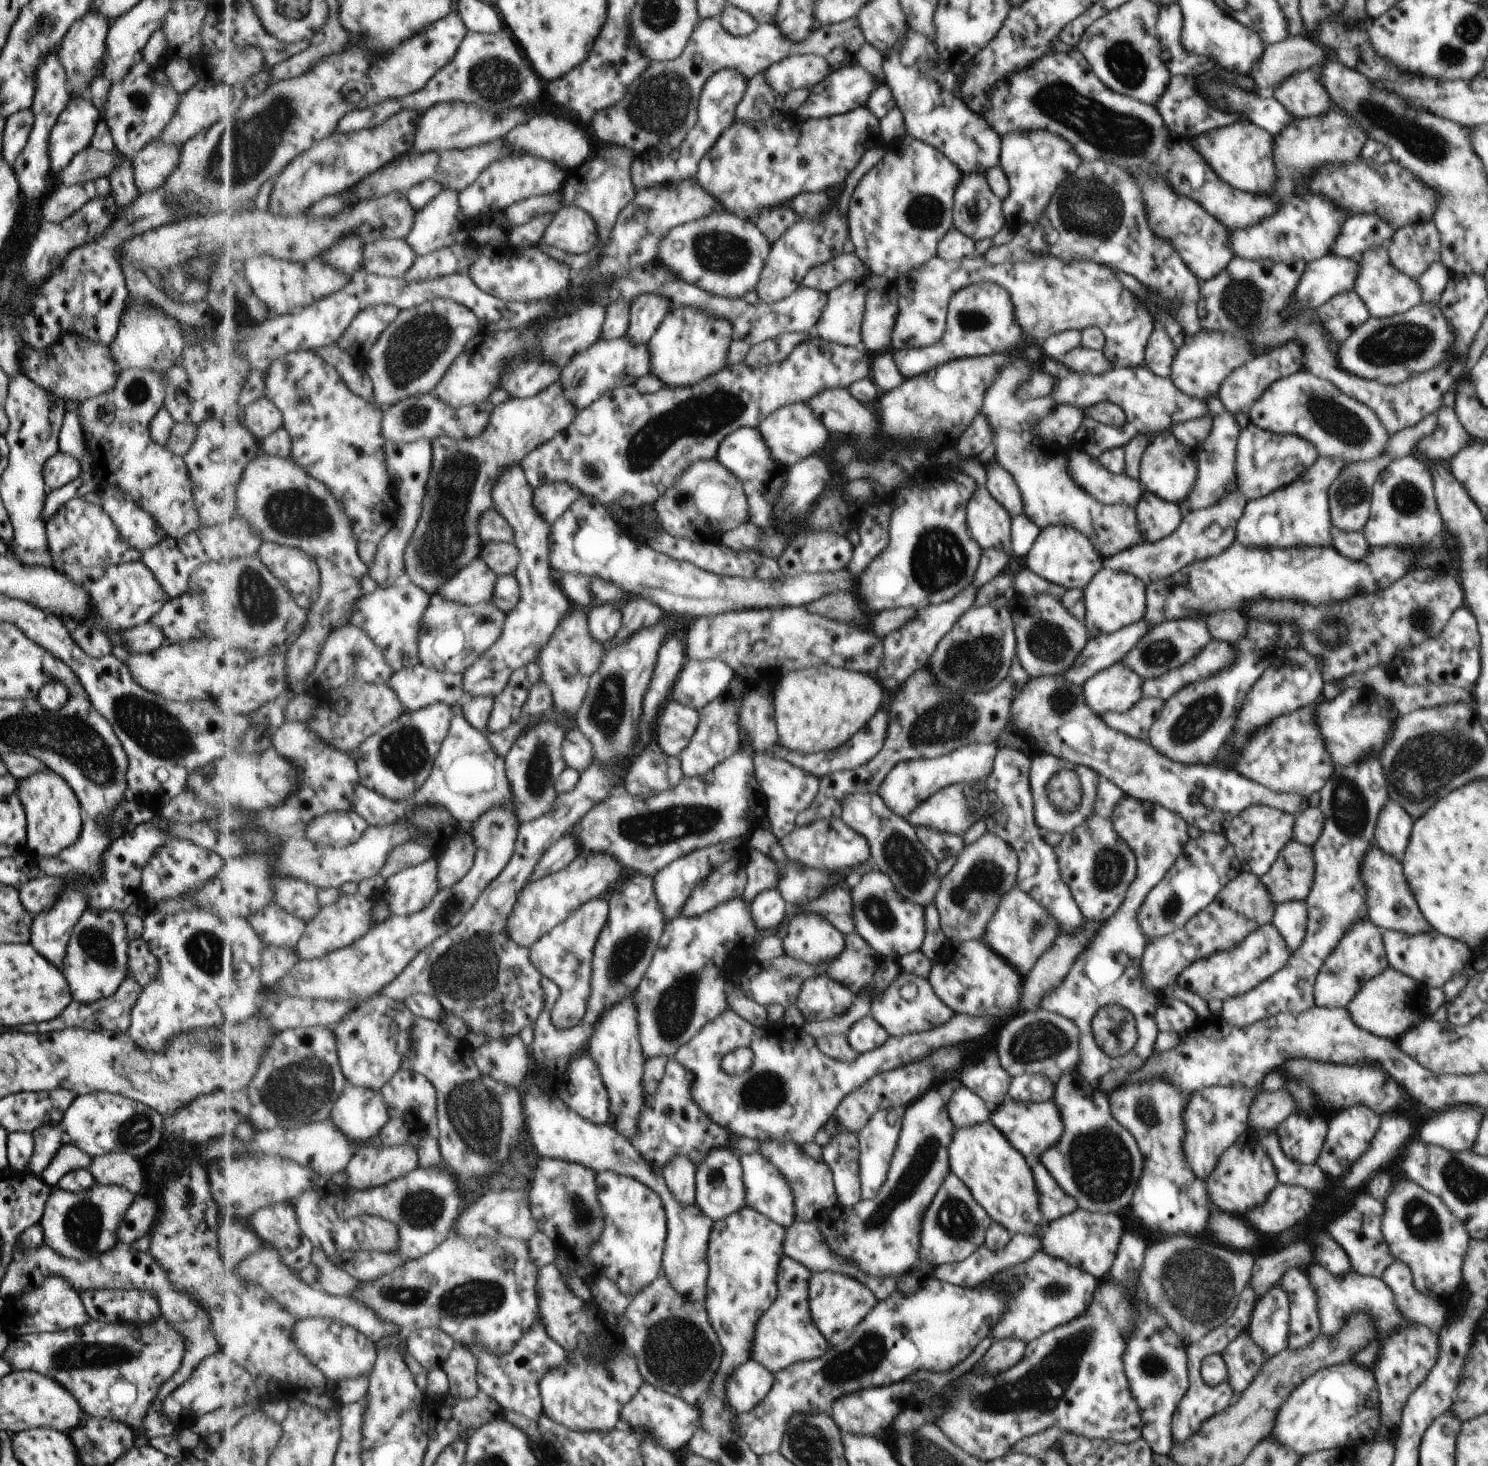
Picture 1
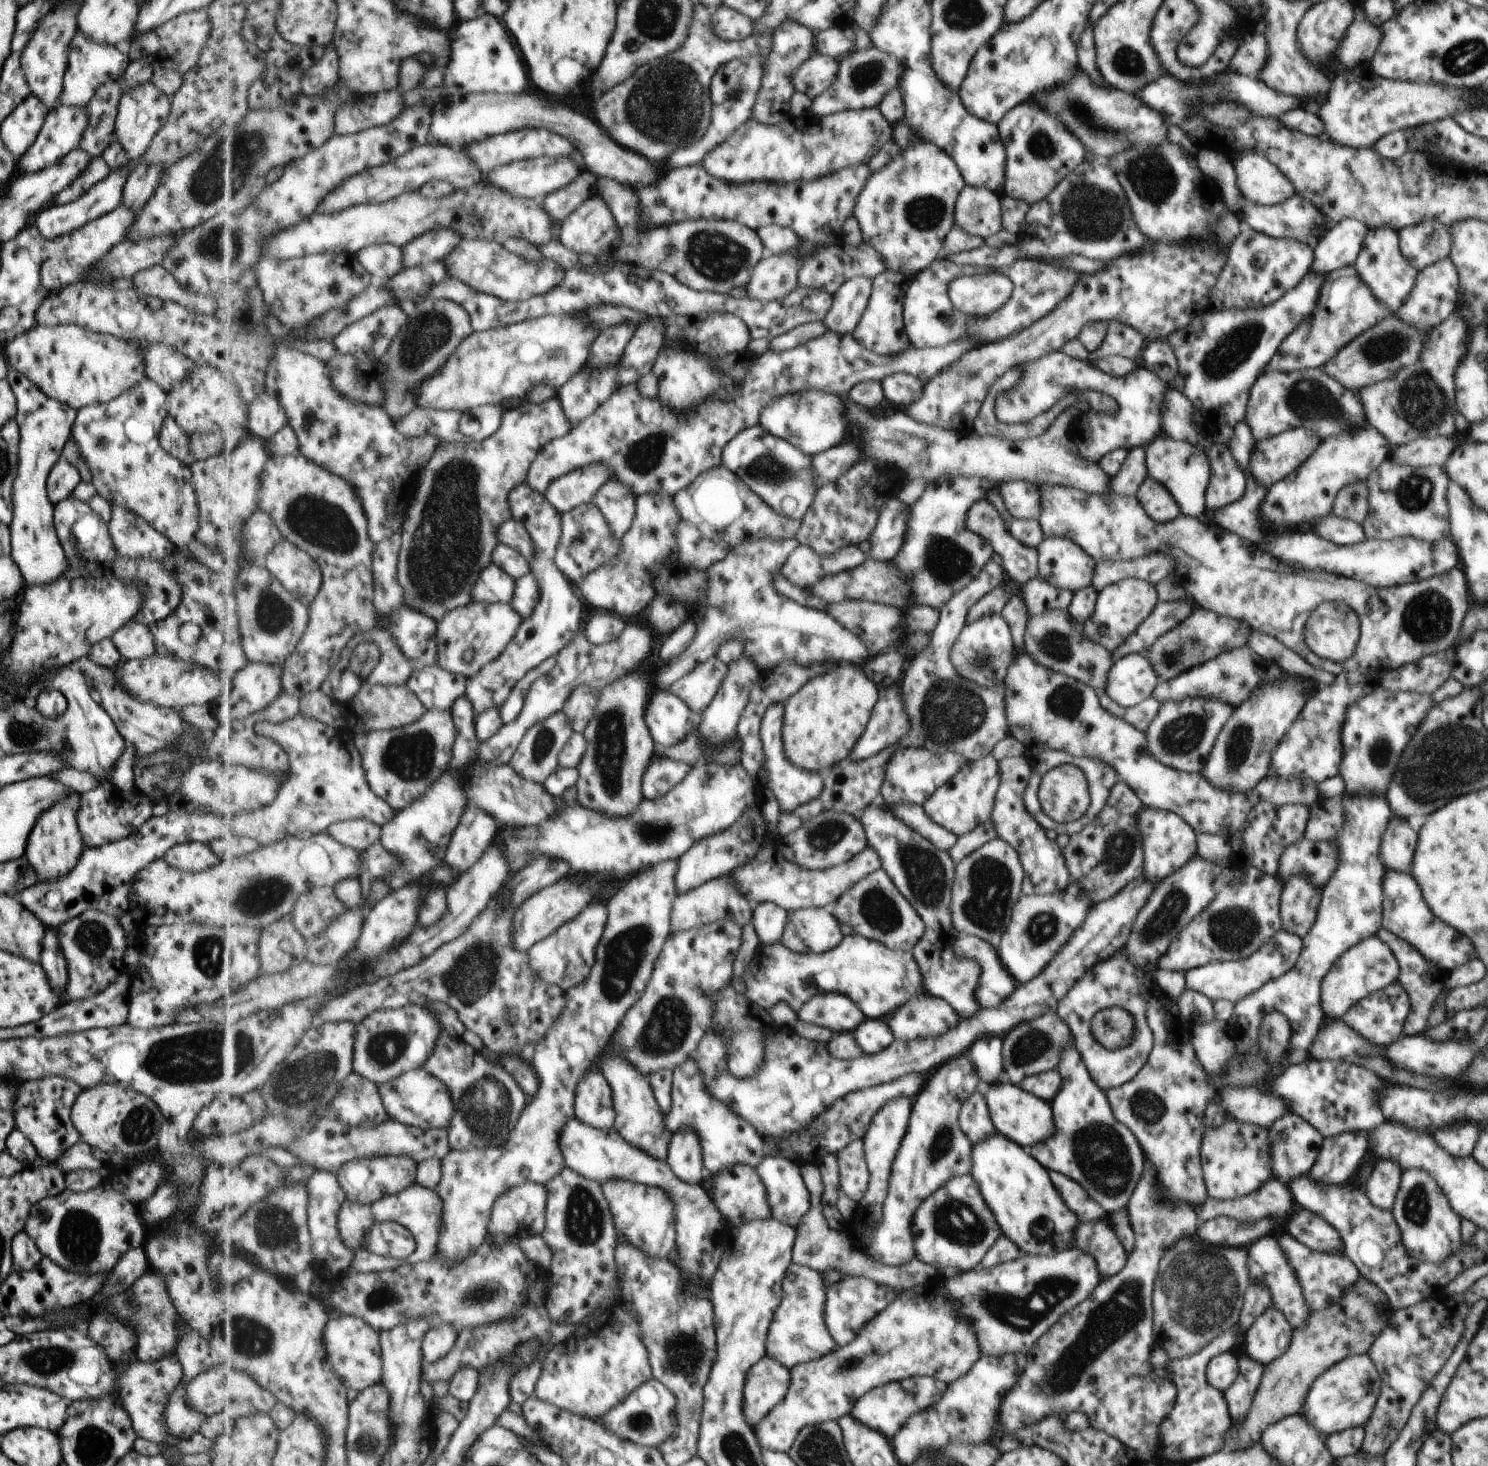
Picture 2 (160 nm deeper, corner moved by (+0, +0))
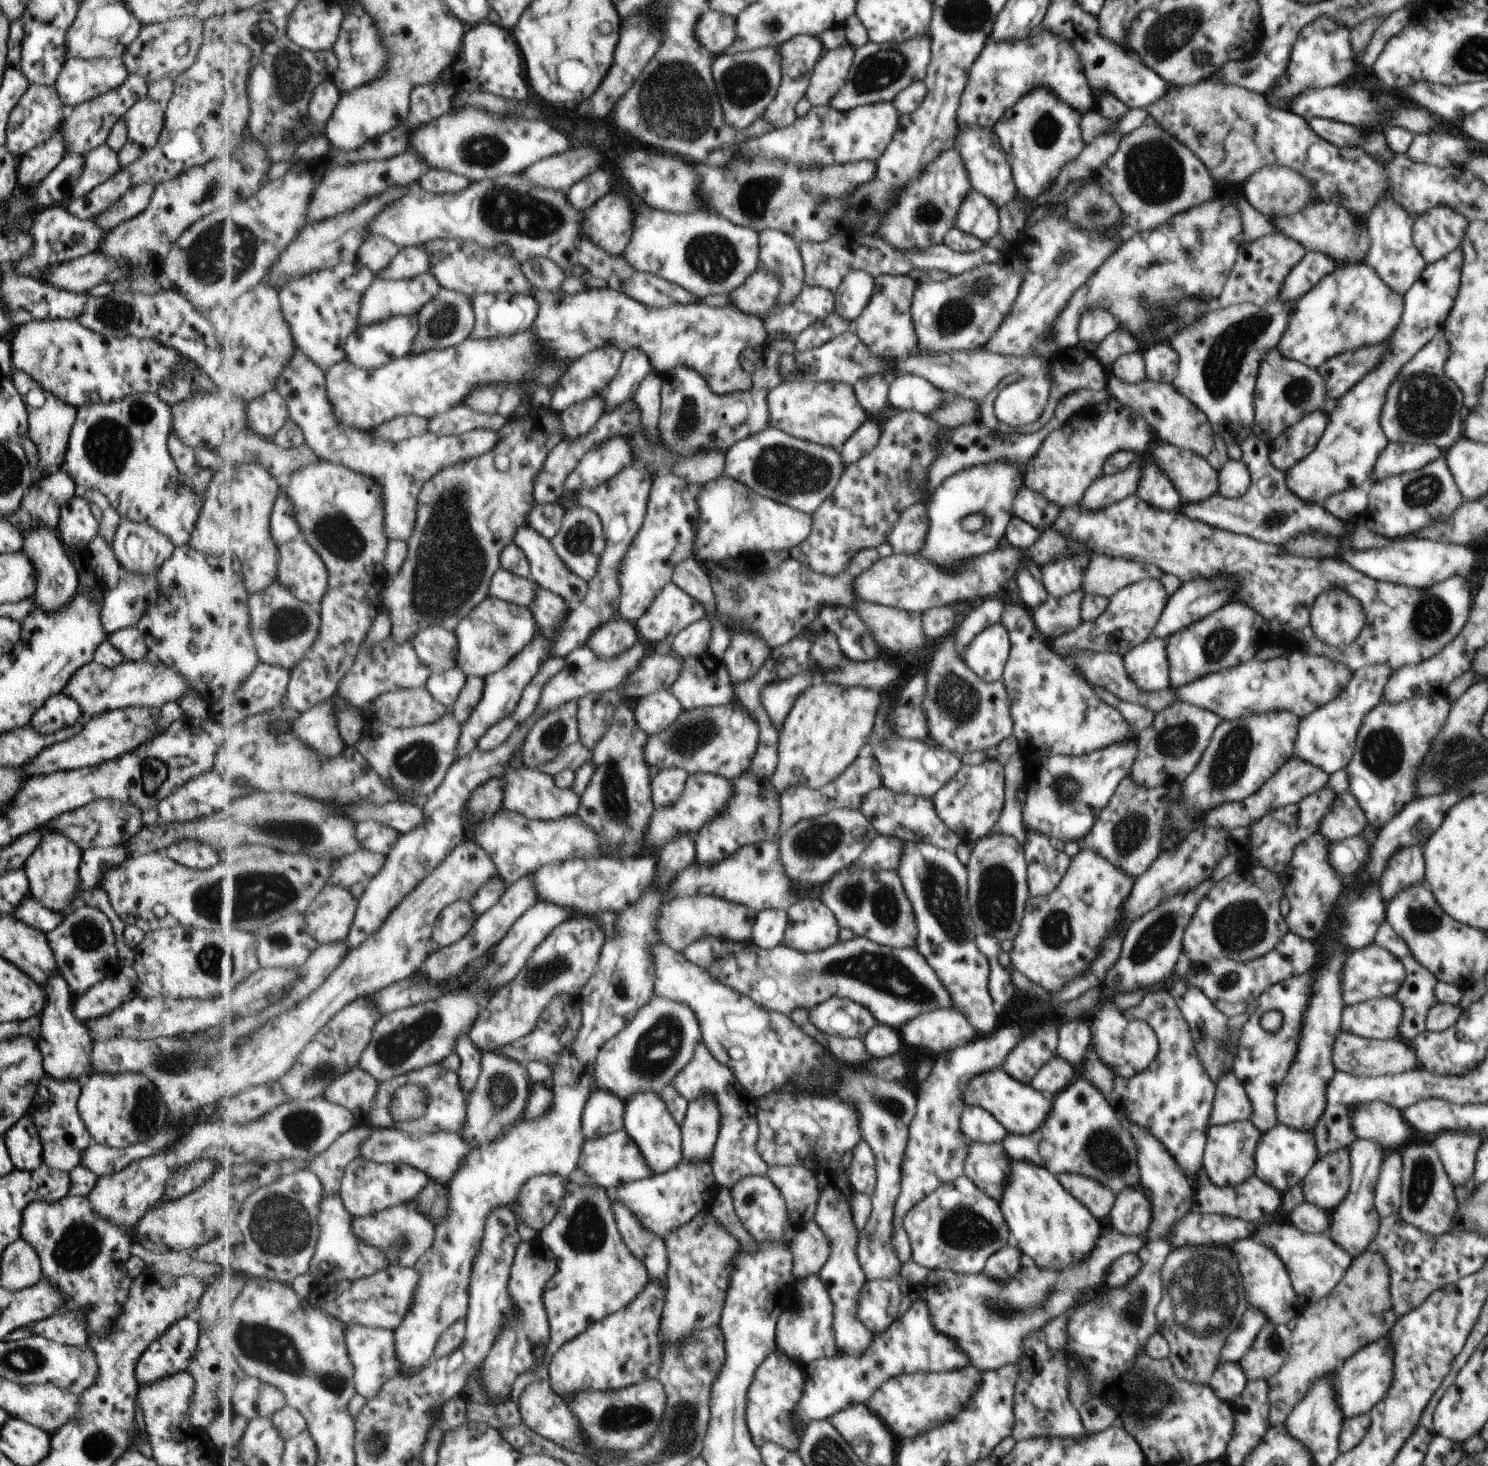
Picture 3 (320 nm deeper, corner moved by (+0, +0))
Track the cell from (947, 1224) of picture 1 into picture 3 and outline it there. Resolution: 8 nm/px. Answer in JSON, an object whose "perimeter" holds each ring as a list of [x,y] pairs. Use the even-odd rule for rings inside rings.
{"perimeter":[[[964,1174],[954,1181],[939,1185],[930,1195],[917,1202],[903,1217],[902,1225],[910,1242],[912,1261],[929,1270],[941,1269],[962,1275],[981,1273],[986,1261],[1010,1242],[1010,1231],[998,1203]]]}

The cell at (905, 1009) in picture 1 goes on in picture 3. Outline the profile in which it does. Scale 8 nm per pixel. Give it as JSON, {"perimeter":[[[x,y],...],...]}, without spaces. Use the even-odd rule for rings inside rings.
{"perimeter":[[[941,1007],[907,1021],[899,1030],[899,1036],[904,1046],[909,1044],[921,1048],[923,1053],[936,1056],[977,1040],[979,1034],[963,1013]]]}

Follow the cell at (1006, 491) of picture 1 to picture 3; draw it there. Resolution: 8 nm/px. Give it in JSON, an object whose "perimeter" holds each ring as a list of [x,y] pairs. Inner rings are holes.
{"perimeter":[[[1022,486],[1012,503],[1012,514],[1040,532],[1054,524],[1060,516],[1060,507],[1042,494]]]}

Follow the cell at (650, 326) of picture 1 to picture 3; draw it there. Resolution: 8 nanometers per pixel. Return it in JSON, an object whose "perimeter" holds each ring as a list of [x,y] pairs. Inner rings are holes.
{"perimeter":[[[629,349],[624,355],[619,372],[603,394],[606,412],[618,409],[624,403],[631,403],[641,383],[653,370],[650,356],[641,349]]]}

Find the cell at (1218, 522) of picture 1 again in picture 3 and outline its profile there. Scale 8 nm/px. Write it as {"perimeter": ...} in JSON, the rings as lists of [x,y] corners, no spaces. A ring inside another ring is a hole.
{"perimeter":[[[1093,554],[1088,560],[1085,573],[1083,573],[1080,590],[1085,595],[1099,595],[1109,600],[1110,596],[1113,596],[1115,591],[1130,585],[1135,580],[1143,577],[1159,580],[1161,575],[1162,572],[1155,565],[1145,564],[1138,569],[1132,561],[1112,556]]]}

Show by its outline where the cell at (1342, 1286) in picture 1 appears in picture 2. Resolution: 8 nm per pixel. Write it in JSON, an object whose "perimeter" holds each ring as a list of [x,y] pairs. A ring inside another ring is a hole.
{"perimeter":[[[1287,1232],[1278,1236],[1277,1241],[1278,1245],[1282,1247],[1283,1254],[1289,1260],[1290,1266],[1294,1269],[1294,1274],[1301,1284],[1306,1305],[1311,1311],[1321,1310],[1327,1305],[1339,1302],[1342,1292],[1349,1289],[1358,1280],[1360,1275],[1358,1267],[1354,1265],[1350,1258],[1347,1258],[1343,1250],[1331,1253],[1311,1250]]]}

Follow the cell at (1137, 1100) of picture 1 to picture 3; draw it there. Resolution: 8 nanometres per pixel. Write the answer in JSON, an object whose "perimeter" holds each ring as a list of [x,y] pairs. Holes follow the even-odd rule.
{"perimeter":[[[1168,988],[1145,993],[1141,1002],[1122,1015],[1130,1021],[1143,1021],[1157,1035],[1158,1054],[1141,1073],[1131,1078],[1118,1077],[1094,1053],[1094,1046],[1086,1046],[1080,1073],[1111,1102],[1117,1114],[1145,1127],[1166,1146],[1176,1163],[1184,1170],[1192,1185],[1197,1183],[1202,1157],[1209,1135],[1209,1110],[1213,1098],[1213,1081],[1201,1065],[1191,1042],[1189,1027]]]}

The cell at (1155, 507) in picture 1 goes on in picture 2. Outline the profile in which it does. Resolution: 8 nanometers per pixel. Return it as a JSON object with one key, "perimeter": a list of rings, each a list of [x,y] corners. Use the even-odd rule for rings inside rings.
{"perimeter":[[[1149,476],[1145,477],[1145,480],[1139,485],[1135,498],[1155,522],[1166,523],[1173,521],[1180,513],[1178,503],[1174,501],[1166,488]]]}

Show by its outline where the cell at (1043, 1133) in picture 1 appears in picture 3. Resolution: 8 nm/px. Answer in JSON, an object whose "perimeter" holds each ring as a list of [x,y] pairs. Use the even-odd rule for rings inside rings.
{"perimeter":[[[1001,1067],[971,1077],[964,1086],[962,1101],[965,1105],[982,1107],[983,1110],[990,1111],[1004,1126],[1007,1135],[1029,1134],[1038,1129],[1051,1104],[1051,1101],[1043,1098],[1030,1084],[1020,1083],[1018,1079],[1011,1078]]]}

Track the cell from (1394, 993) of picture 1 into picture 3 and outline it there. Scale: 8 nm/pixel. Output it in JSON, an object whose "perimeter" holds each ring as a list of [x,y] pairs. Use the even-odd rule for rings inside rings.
{"perimeter":[[[1379,997],[1347,1005],[1342,1009],[1342,1028],[1367,1040],[1397,1037],[1402,1005],[1393,997]]]}

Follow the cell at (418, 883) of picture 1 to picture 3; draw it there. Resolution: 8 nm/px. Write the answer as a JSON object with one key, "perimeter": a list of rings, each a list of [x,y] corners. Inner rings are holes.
{"perimeter":[[[470,902],[448,906],[438,918],[432,936],[433,950],[445,949],[462,941],[474,929],[480,916]]]}

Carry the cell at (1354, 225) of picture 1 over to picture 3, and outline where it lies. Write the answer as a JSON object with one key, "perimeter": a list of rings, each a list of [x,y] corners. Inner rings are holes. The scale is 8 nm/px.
{"perimeter":[[[1306,251],[1302,260],[1294,266],[1289,276],[1282,282],[1277,300],[1282,303],[1289,301],[1293,303],[1334,268],[1332,258],[1317,251]]]}

